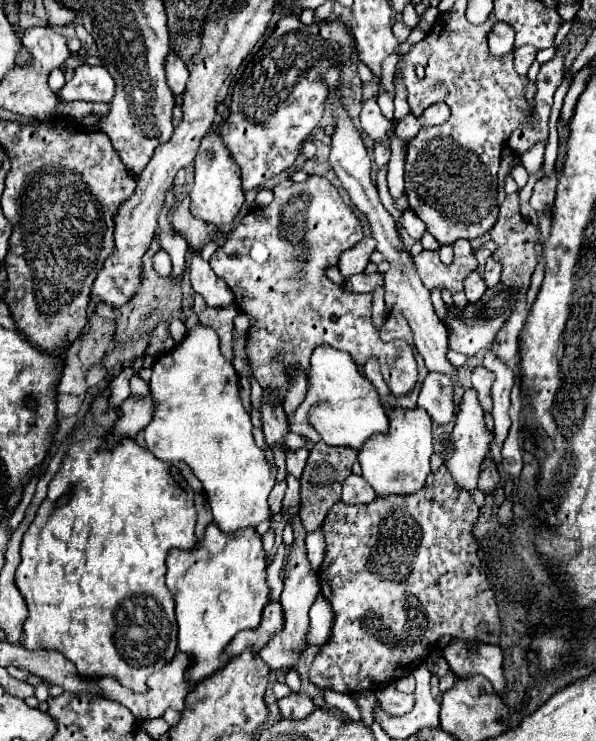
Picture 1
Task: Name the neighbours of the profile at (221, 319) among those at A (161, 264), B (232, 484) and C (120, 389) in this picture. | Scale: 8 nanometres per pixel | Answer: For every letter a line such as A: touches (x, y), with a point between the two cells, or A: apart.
A: apart
B: touches (218, 341)
C: apart

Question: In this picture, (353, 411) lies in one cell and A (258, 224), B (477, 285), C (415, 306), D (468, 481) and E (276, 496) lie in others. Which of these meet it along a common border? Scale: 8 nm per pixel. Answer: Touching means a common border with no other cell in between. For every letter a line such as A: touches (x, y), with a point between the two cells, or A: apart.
A: touches (335, 348)
B: apart
C: apart
D: apart
E: apart

